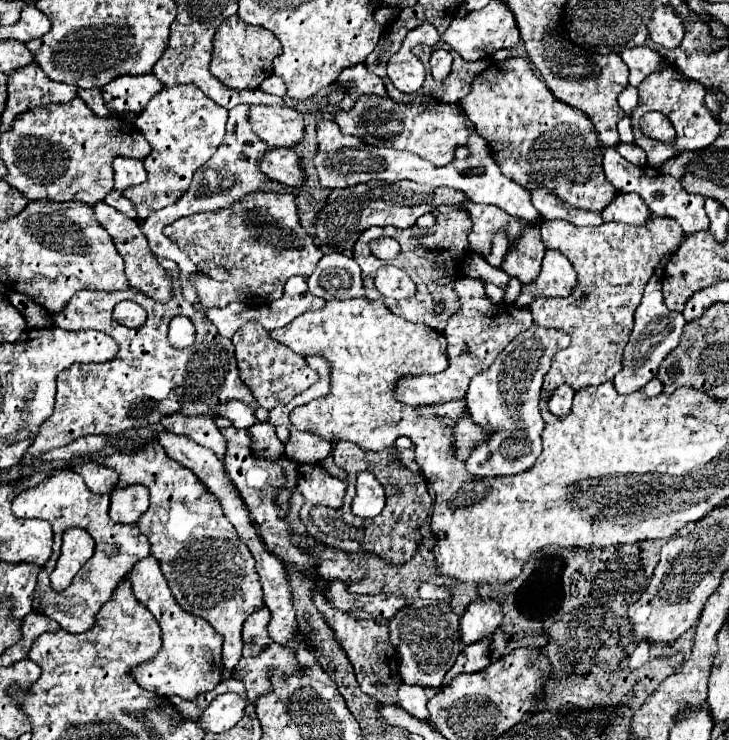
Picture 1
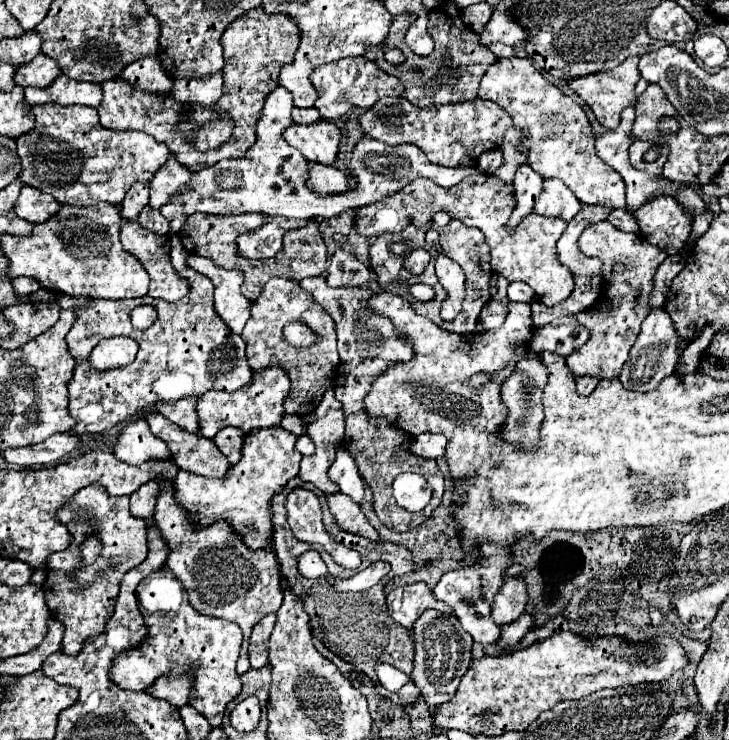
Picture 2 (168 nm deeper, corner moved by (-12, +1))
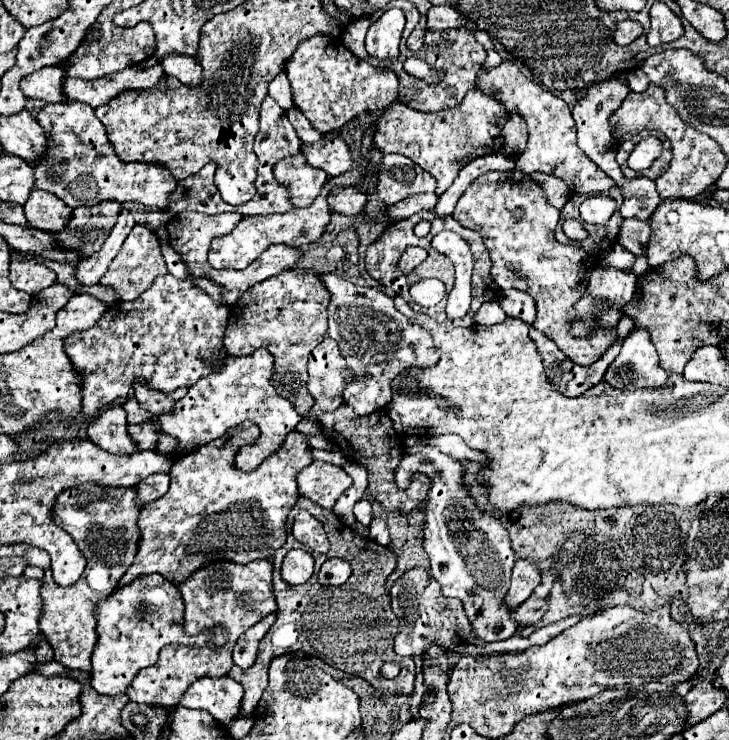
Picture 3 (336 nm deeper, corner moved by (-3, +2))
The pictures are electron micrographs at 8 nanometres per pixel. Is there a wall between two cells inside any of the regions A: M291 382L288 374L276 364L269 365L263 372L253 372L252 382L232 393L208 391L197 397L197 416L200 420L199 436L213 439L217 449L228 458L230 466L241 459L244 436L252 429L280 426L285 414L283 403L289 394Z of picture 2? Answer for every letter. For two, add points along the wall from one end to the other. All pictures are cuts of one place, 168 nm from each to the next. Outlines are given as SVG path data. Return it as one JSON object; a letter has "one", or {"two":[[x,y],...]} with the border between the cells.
{"A":{"two":[[246,434],[240,428],[228,425],[224,426],[213,438]]}}

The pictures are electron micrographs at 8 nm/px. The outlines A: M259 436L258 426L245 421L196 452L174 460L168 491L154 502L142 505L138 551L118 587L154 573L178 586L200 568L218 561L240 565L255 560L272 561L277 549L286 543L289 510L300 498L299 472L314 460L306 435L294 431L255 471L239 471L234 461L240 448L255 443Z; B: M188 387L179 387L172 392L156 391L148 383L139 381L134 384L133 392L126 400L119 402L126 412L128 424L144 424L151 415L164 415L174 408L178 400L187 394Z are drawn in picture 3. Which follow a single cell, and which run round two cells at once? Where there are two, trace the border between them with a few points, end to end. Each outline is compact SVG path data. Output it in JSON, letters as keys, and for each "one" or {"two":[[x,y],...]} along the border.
{"A":"one","B":{"two":[[132,393],[136,401],[151,414]]}}

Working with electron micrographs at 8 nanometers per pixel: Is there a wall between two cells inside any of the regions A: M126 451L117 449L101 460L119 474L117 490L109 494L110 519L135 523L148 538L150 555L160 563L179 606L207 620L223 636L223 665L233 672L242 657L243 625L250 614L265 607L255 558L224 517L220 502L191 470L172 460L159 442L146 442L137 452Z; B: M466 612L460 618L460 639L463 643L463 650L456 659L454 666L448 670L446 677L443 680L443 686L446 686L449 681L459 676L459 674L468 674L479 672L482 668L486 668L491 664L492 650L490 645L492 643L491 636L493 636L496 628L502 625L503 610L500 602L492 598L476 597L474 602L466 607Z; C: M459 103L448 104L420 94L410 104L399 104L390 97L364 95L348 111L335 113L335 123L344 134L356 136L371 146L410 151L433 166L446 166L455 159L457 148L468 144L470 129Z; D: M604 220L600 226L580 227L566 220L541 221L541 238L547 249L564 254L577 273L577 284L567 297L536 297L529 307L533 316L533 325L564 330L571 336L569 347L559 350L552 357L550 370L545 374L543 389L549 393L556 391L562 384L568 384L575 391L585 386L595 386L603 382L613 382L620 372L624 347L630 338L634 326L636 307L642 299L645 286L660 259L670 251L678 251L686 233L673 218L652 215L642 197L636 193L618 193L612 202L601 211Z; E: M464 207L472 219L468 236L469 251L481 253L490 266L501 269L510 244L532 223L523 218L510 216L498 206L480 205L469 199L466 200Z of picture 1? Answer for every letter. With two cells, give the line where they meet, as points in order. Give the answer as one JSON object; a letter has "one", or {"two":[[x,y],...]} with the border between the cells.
{"A":{"two":[[117,488],[130,484],[140,484],[147,490],[147,507],[135,523]]},"B":{"two":[[490,637],[483,637],[463,645]]},"C":"one","D":{"two":[[652,215],[644,225],[632,225],[623,221],[604,222]]},"E":{"two":[[510,243],[505,231],[499,229],[492,237],[490,250],[486,257]]}}

